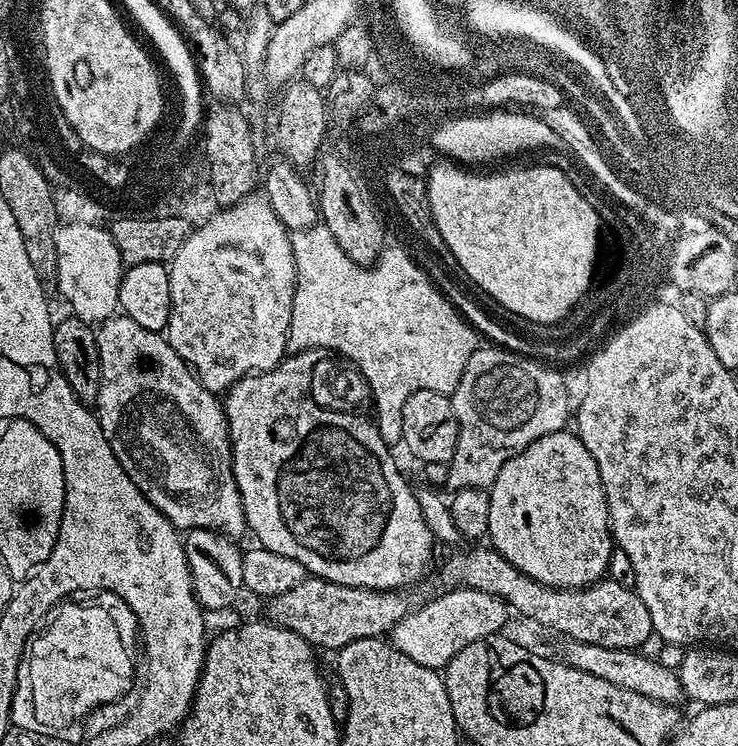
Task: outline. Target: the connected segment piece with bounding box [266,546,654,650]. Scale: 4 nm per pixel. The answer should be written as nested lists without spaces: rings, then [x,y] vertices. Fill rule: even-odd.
[[[468,546],[465,552],[452,550],[448,557],[439,564],[431,573],[432,585],[429,588],[416,586],[411,590],[393,590],[383,592],[382,590],[370,590],[362,586],[342,586],[338,582],[330,582],[319,578],[309,578],[298,582],[298,586],[293,586],[291,590],[286,590],[286,594],[278,594],[267,601],[267,619],[273,624],[282,626],[286,630],[294,630],[306,642],[317,649],[332,648],[339,650],[354,642],[358,638],[383,637],[391,633],[392,627],[402,618],[406,618],[408,612],[422,607],[429,600],[440,595],[441,592],[453,592],[455,588],[473,588],[489,592],[499,596],[513,613],[520,616],[529,616],[536,624],[541,624],[544,628],[553,628],[556,632],[561,632],[564,638],[569,641],[577,640],[580,643],[594,643],[600,647],[627,648],[640,650],[648,639],[653,639],[654,633],[650,622],[650,610],[646,610],[646,602],[636,592],[635,588],[618,586],[618,582],[610,579],[597,580],[594,584],[589,584],[586,588],[551,588],[542,582],[534,582],[518,566],[510,566],[502,554],[498,554],[491,546]]]

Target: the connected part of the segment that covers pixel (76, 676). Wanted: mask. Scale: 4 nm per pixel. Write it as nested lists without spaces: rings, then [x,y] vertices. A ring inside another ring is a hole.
[[[100,592],[98,598],[97,604],[61,603],[55,615],[47,621],[48,629],[37,631],[27,641],[16,668],[10,697],[10,720],[15,727],[29,730],[68,728],[75,720],[90,715],[103,704],[114,703],[131,690],[132,679],[136,676],[136,664],[132,661],[132,647],[138,644],[136,615],[113,592]]]

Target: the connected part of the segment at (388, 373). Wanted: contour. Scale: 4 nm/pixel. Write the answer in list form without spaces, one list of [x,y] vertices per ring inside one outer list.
[[[323,226],[292,232],[291,238],[292,249],[294,250],[294,266],[296,267],[296,289],[294,290],[294,306],[290,314],[287,351],[295,354],[305,352],[311,348],[317,350],[329,348],[327,350],[329,353],[339,354],[341,357],[352,361],[358,371],[363,374],[365,382],[368,383],[371,403],[376,403],[376,416],[374,415],[376,429],[379,430],[380,436],[388,445],[399,445],[404,439],[404,435],[402,434],[402,406],[406,406],[406,398],[410,398],[410,394],[414,394],[418,390],[434,390],[438,394],[451,397],[453,390],[458,386],[458,382],[466,370],[466,362],[470,362],[470,358],[477,350],[478,341],[476,341],[475,330],[456,313],[455,306],[444,297],[445,293],[440,288],[433,291],[429,287],[428,281],[426,281],[424,276],[421,276],[422,272],[416,271],[416,268],[413,268],[412,264],[408,263],[408,259],[404,257],[403,252],[388,252],[383,258],[383,263],[380,263],[377,267],[373,267],[355,264],[344,253],[342,246],[338,246],[338,242],[334,242],[334,234],[330,234],[330,230]]]

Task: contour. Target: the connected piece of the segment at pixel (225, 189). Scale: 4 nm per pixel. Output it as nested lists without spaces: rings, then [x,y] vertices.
[[[216,102],[205,111],[202,135],[206,137],[208,152],[212,159],[215,171],[213,179],[215,181],[216,196],[224,201],[225,208],[232,204],[244,200],[247,196],[253,195],[255,186],[258,184],[258,172],[256,176],[256,144],[252,141],[252,128],[248,125],[248,120],[239,112],[237,105],[232,102]]]

